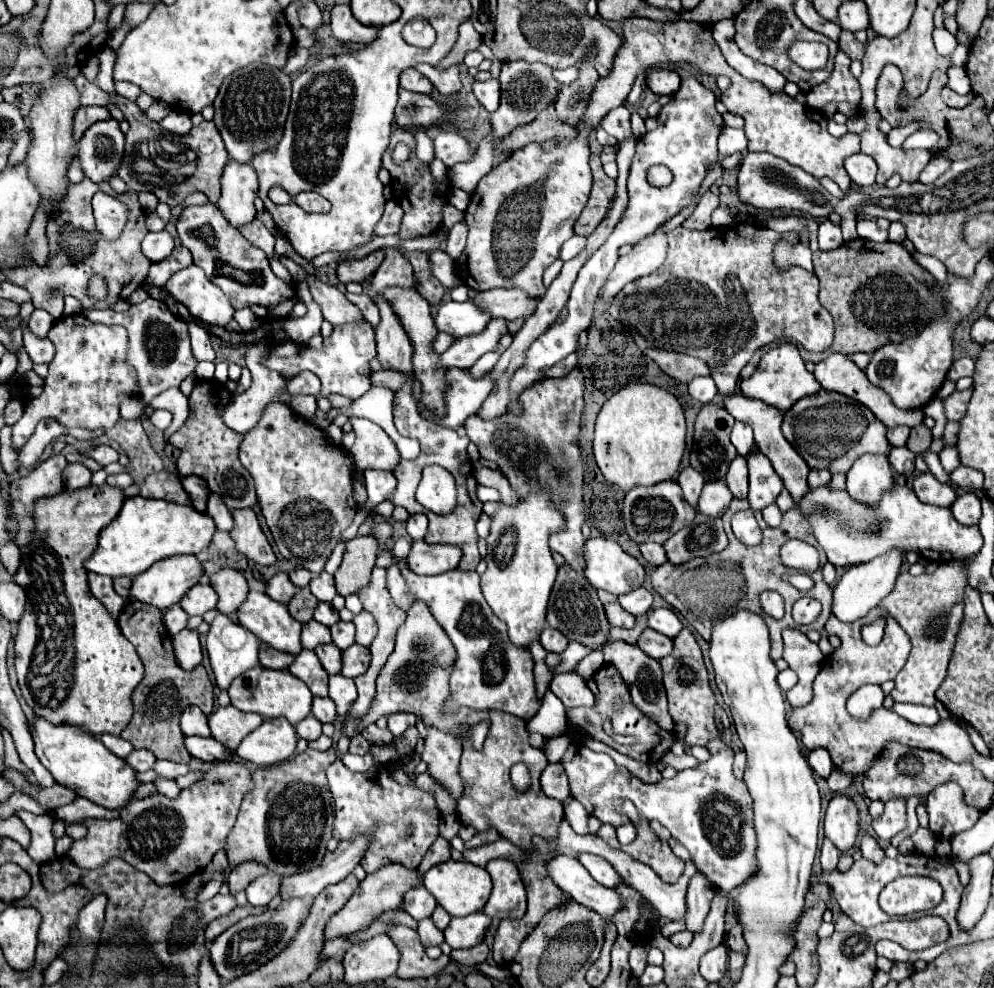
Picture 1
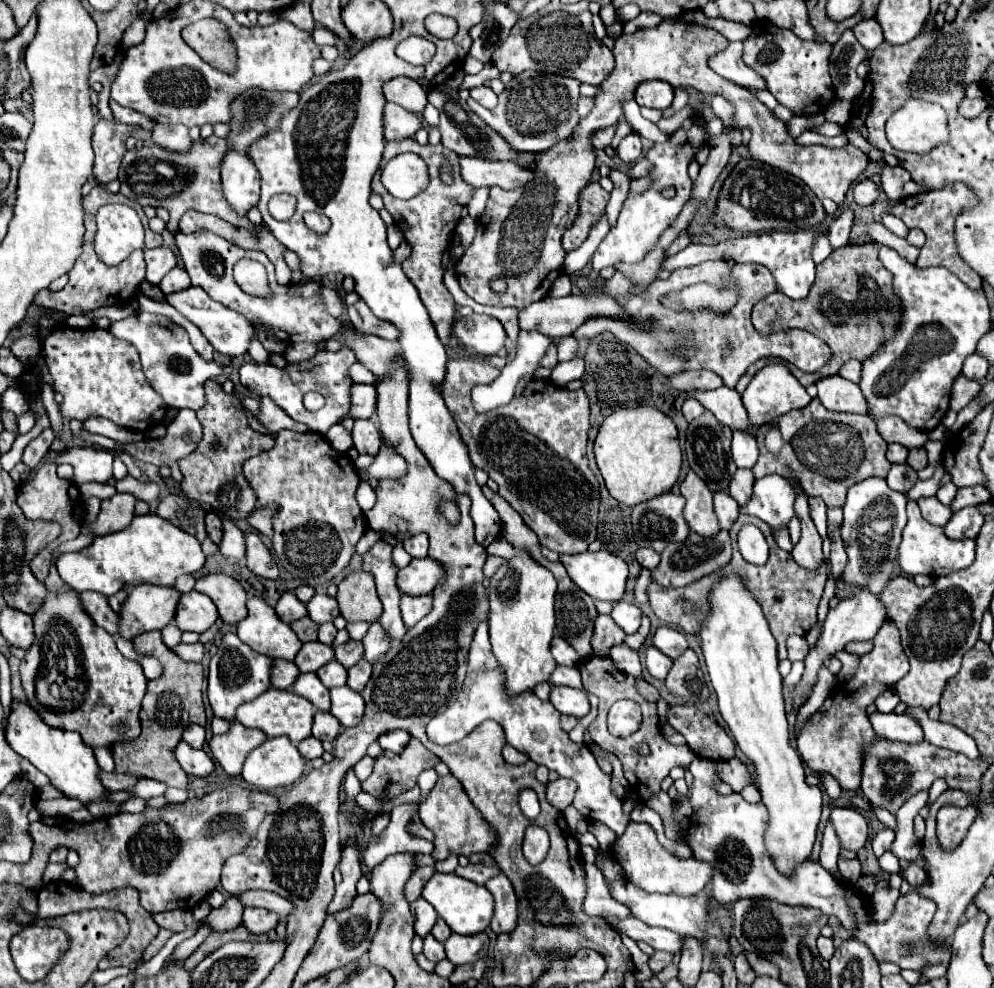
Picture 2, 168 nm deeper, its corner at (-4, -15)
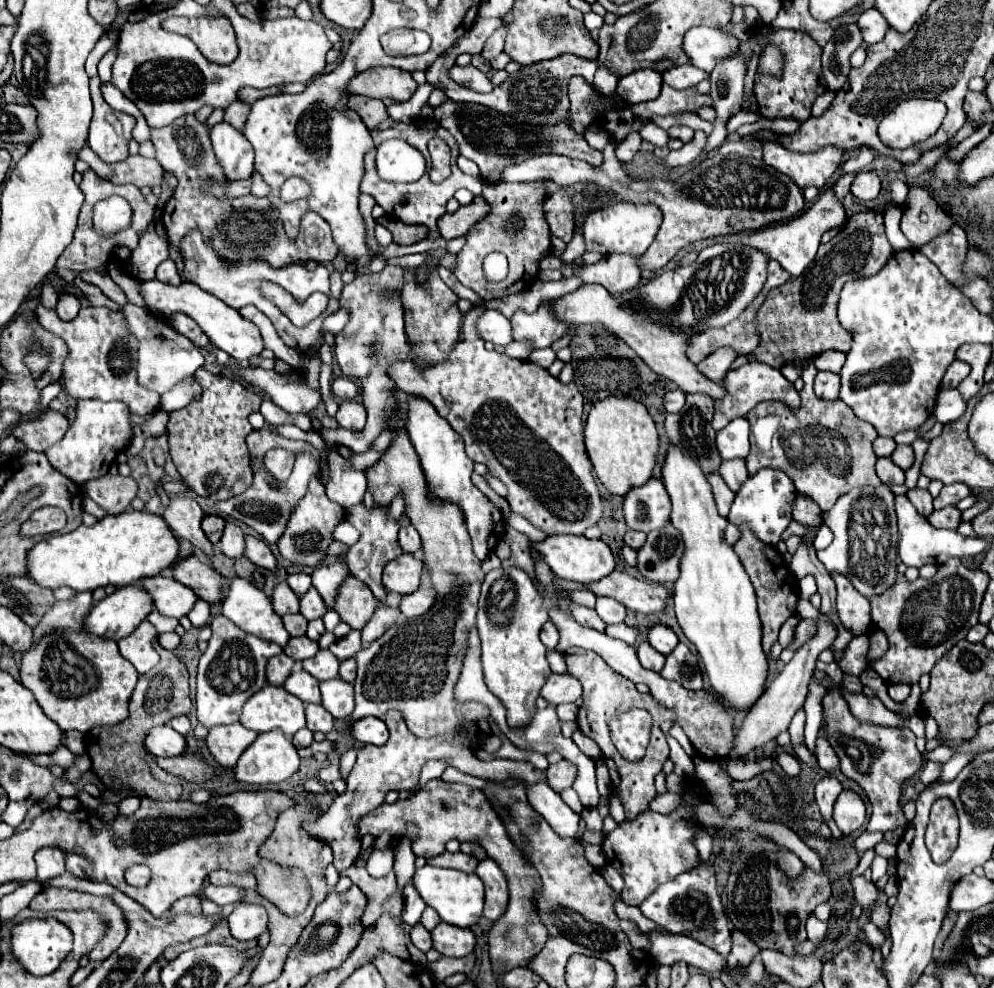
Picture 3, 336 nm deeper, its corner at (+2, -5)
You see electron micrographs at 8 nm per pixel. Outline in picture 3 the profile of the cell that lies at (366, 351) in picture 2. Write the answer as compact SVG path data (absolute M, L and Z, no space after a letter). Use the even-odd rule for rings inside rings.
M475 305L469 313L465 313L463 341L455 345L445 363L419 369L409 357L407 361L393 363L389 367L389 375L403 393L427 399L435 411L449 421L453 431L463 437L467 455L475 463L487 465L489 473L507 485L509 505L515 513L545 531L545 535L583 535L583 531L595 525L603 515L601 495L583 445L583 397L575 383L563 385L557 377L551 377L547 369L531 361L519 361L499 355L497 351L487 351L483 347L485 341L475 329L475 321L481 313L485 313L485 305Z

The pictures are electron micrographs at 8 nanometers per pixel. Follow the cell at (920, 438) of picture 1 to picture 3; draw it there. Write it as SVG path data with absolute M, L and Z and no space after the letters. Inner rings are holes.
M897 445L895 453L891 455L891 461L907 471L913 465L913 449L911 449L911 445Z

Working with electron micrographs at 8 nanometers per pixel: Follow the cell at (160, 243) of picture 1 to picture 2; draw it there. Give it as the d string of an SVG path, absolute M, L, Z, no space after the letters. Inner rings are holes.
M157 247L145 251L145 263L147 263L147 281L159 285L163 275L167 275L177 265L177 259L171 249Z

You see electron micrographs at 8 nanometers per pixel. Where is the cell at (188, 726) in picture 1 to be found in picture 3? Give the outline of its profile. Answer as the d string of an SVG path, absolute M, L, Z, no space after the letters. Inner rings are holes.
M179 715L179 717L173 717L169 725L171 725L171 727L173 727L177 733L181 733L181 735L187 735L187 733L191 731L191 723L189 723L187 715Z

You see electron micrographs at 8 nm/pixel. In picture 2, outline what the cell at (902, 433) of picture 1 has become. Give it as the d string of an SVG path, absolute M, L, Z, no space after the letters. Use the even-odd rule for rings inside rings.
M893 443L893 445L889 445L889 449L887 449L887 459L889 459L891 463L905 463L905 461L907 461L907 453L909 453L907 447L901 447L901 445Z

